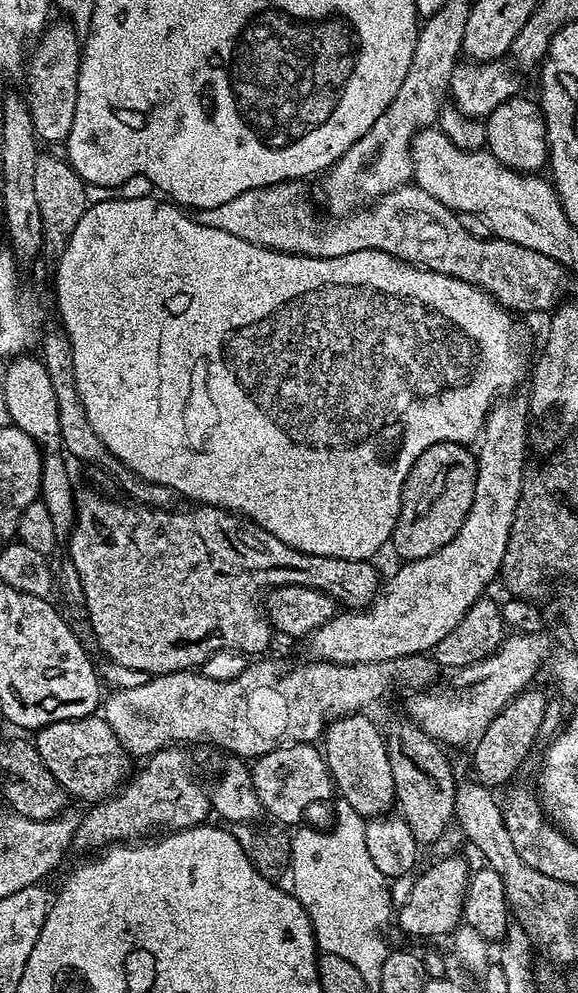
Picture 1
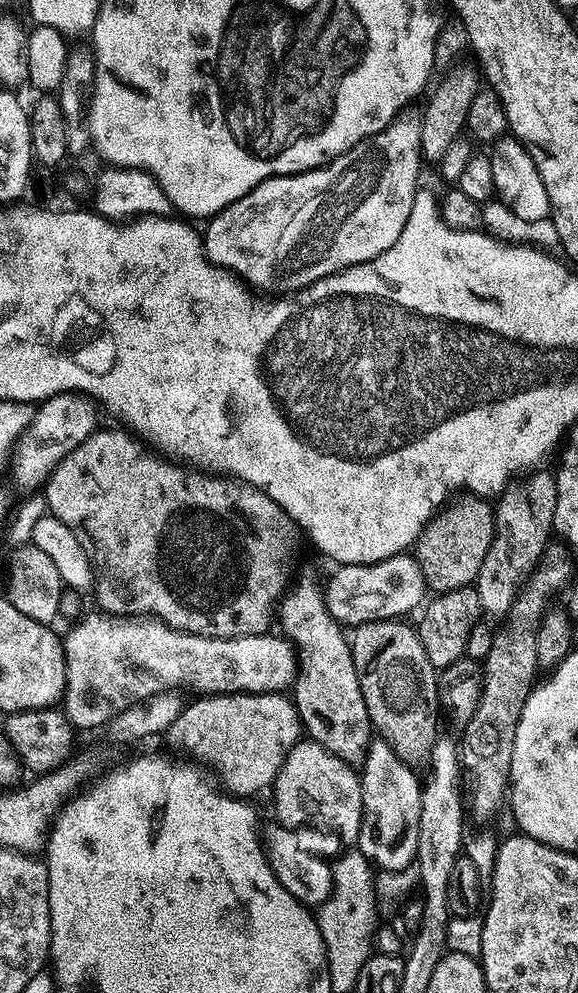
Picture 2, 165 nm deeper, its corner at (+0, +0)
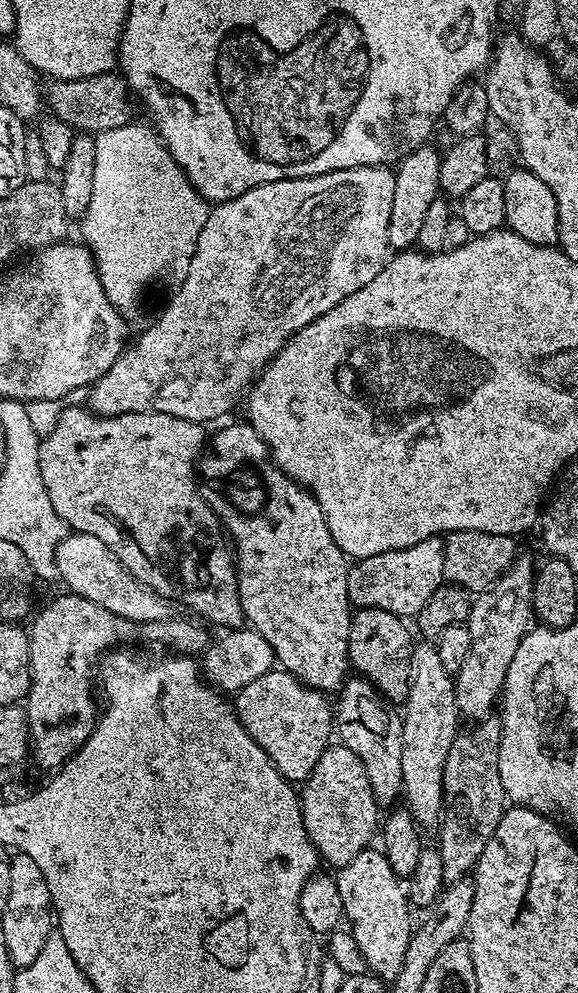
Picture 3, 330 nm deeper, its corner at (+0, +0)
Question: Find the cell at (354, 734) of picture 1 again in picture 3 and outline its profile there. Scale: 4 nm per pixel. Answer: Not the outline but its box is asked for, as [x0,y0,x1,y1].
[198,422,353,694]

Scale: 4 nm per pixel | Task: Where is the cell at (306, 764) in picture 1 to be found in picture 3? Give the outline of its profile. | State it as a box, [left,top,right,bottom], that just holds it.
[298,742,382,870]

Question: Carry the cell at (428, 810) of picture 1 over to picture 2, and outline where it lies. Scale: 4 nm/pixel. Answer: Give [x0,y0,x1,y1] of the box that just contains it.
[351,619,440,766]

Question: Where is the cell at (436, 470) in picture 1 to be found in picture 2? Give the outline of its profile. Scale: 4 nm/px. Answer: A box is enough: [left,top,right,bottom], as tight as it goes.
[414,494,496,593]

